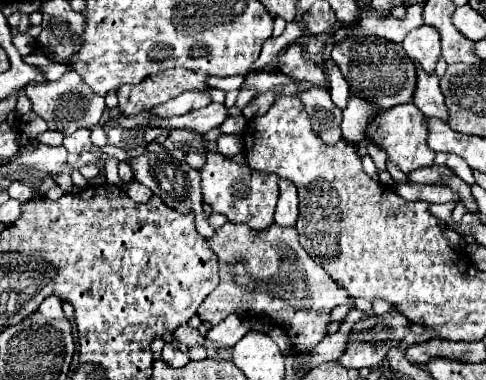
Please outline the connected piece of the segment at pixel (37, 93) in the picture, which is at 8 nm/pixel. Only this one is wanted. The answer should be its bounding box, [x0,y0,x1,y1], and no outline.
[26,71,106,135]

